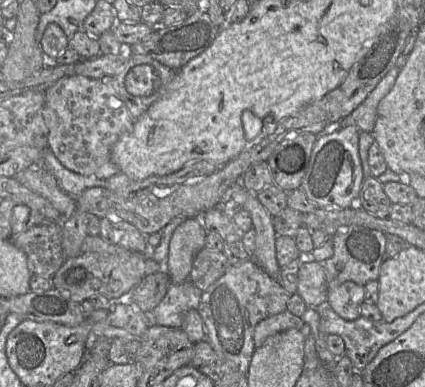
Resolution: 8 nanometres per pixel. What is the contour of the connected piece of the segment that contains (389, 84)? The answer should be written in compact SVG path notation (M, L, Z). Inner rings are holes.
M394 66L379 81L366 99L352 113L339 122L338 128L354 125L360 132L372 133L376 122L378 104L392 89L400 69Z

